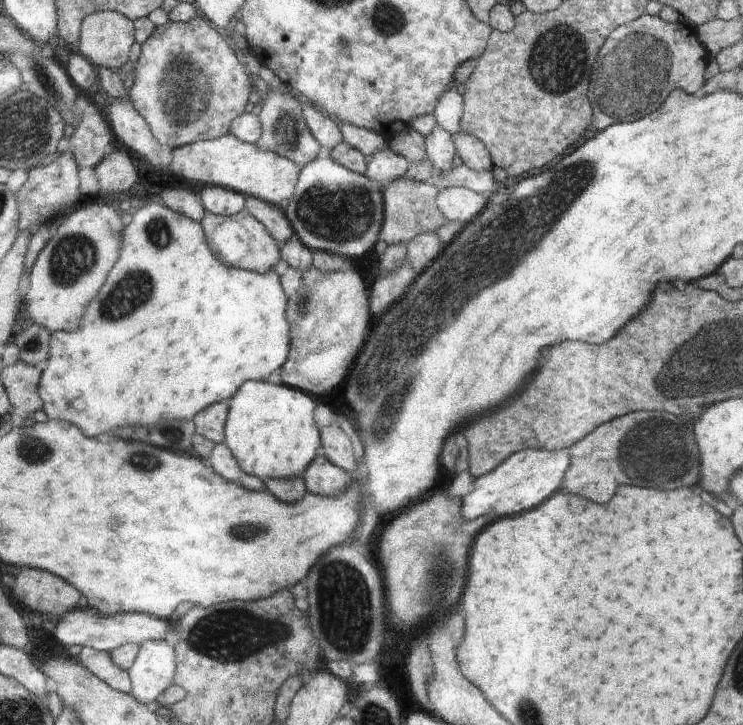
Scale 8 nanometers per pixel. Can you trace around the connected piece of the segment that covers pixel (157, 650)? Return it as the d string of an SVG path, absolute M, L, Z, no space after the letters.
M166 638L144 642L129 670L135 697L142 704L156 707L159 698L176 683L178 669L177 646L172 646Z

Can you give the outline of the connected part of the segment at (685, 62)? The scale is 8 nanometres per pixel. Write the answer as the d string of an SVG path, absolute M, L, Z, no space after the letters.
M644 13L642 17L637 18L635 21L628 22L627 25L620 25L618 29L615 29L614 32L606 40L606 44L603 45L603 48L599 50L598 57L596 58L596 74L592 76L592 110L596 110L594 114L594 120L592 121L592 126L596 132L603 131L606 128L610 128L611 125L615 125L623 122L636 121L642 116L646 116L651 112L654 112L656 108L662 106L662 102L668 98L668 95L672 90L676 88L683 88L689 95L696 95L701 89L704 88L704 72L706 72L706 65L710 59L707 49L699 42L698 36L696 35L696 26L688 26L684 24L684 21L674 22L664 22L660 20L658 15L649 15Z

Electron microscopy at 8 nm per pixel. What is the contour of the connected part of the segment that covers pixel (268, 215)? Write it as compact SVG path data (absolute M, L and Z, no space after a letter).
M247 196L245 211L263 223L276 242L283 244L292 238L293 228L283 213L282 207L272 206L254 196Z

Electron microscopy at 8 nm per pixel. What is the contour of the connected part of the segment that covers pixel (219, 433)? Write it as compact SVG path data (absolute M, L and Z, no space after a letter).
M228 399L202 410L200 416L196 416L196 420L194 420L197 432L210 438L217 445L224 443L226 441L227 416L231 410L231 404L232 402Z

